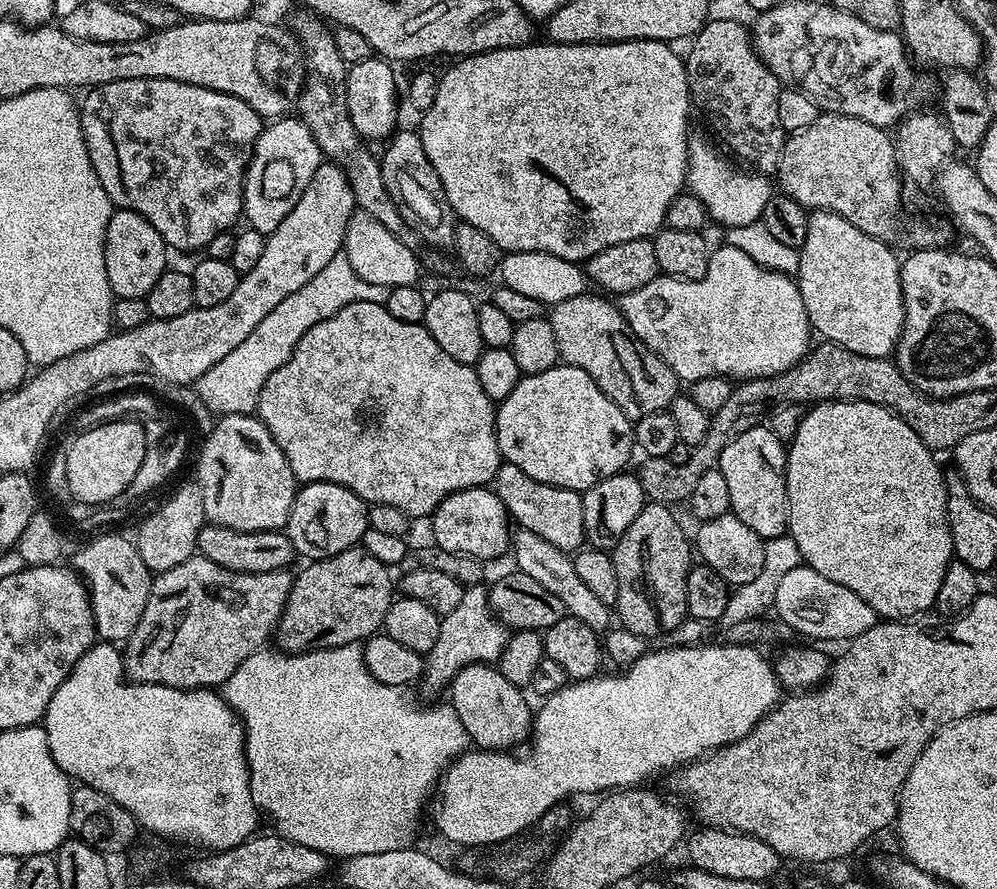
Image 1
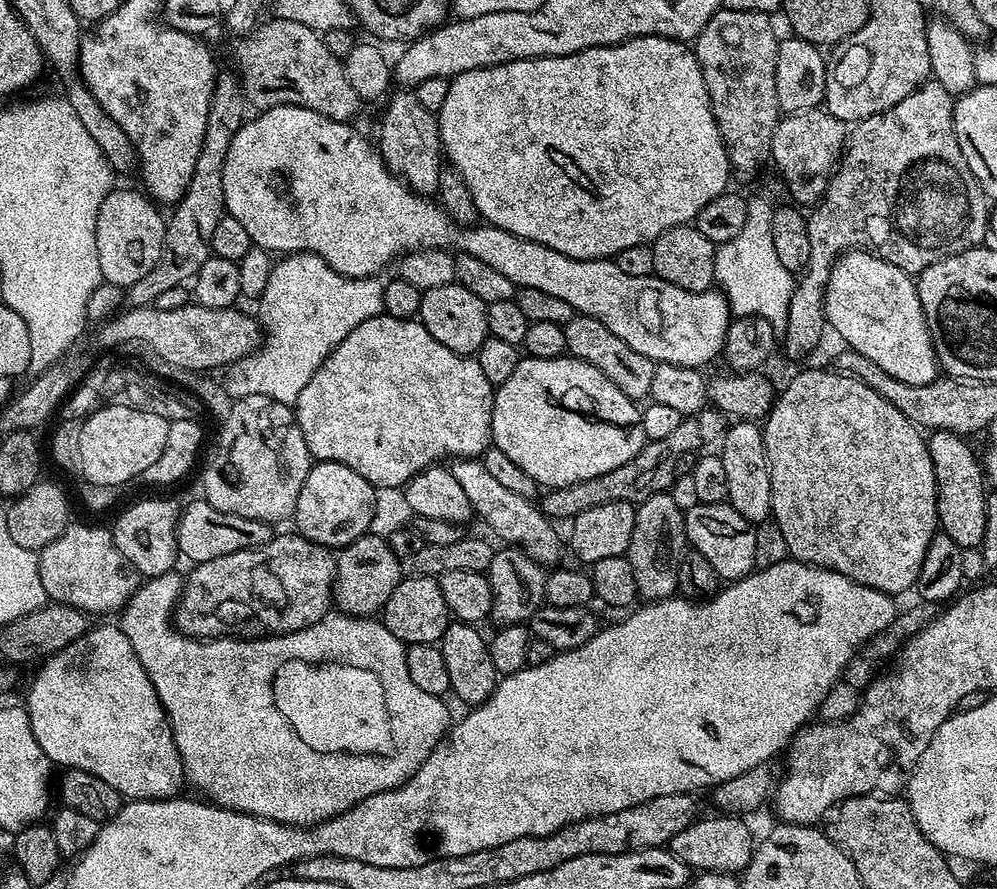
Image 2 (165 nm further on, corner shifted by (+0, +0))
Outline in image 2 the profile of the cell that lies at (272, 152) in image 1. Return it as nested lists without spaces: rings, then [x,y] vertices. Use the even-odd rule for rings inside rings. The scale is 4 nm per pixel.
[[[287,104],[286,106],[278,106],[277,108],[265,108],[259,114],[256,114],[256,117],[249,119],[247,122],[241,124],[238,131],[236,131],[236,137],[233,138],[231,146],[228,148],[228,153],[226,154],[226,158],[224,159],[224,206],[227,212],[227,215],[233,216],[234,218],[238,218],[238,222],[242,222],[242,226],[247,230],[250,234],[250,238],[252,239],[253,245],[258,248],[266,248],[269,253],[272,254],[304,254],[308,253],[313,256],[320,256],[326,261],[335,272],[340,272],[343,276],[371,276],[375,277],[377,274],[380,274],[380,271],[383,270],[384,267],[387,266],[388,263],[395,261],[397,258],[410,253],[415,252],[420,249],[426,248],[434,248],[437,250],[448,250],[453,246],[452,243],[455,242],[457,244],[457,249],[460,252],[465,252],[466,254],[470,254],[474,258],[482,258],[482,262],[486,262],[493,270],[500,271],[505,278],[510,278],[510,282],[514,282],[517,286],[517,289],[521,288],[533,288],[534,290],[543,290],[546,294],[554,294],[557,298],[563,298],[565,302],[570,302],[570,306],[572,307],[573,313],[579,314],[581,316],[589,316],[590,318],[594,318],[598,322],[602,322],[602,326],[606,326],[606,330],[610,330],[614,334],[618,334],[618,338],[622,338],[622,342],[626,342],[626,346],[630,346],[634,350],[638,350],[638,354],[642,354],[646,358],[650,358],[654,362],[659,362],[662,364],[677,364],[678,366],[686,366],[687,368],[699,368],[703,369],[705,367],[704,364],[708,364],[712,359],[719,357],[721,353],[724,351],[724,339],[726,338],[726,334],[728,333],[728,326],[730,323],[730,307],[728,305],[728,299],[724,295],[724,293],[720,290],[709,290],[707,292],[691,292],[690,290],[682,290],[678,286],[674,286],[673,284],[667,284],[665,280],[660,279],[659,276],[653,274],[650,276],[643,276],[642,278],[630,278],[630,274],[622,274],[622,270],[618,270],[618,266],[611,259],[606,260],[575,260],[574,258],[570,258],[566,254],[558,254],[554,250],[550,250],[546,246],[542,246],[541,244],[535,244],[534,242],[530,242],[529,240],[523,240],[522,238],[518,238],[514,234],[510,234],[506,230],[502,230],[501,228],[494,228],[491,226],[483,226],[484,228],[480,228],[481,226],[464,226],[461,227],[458,231],[458,225],[455,224],[450,217],[445,214],[443,208],[440,207],[439,203],[435,199],[429,198],[427,196],[420,196],[416,192],[412,191],[411,188],[408,187],[407,184],[404,183],[400,177],[395,176],[390,169],[388,169],[388,165],[385,164],[383,156],[380,155],[379,151],[374,147],[373,141],[372,144],[367,140],[364,136],[359,136],[358,133],[355,132],[351,127],[353,126],[351,123],[345,122],[343,120],[332,120],[329,116],[323,116],[322,114],[318,114],[314,110],[306,110],[305,108],[299,108],[298,106],[290,106]]]

